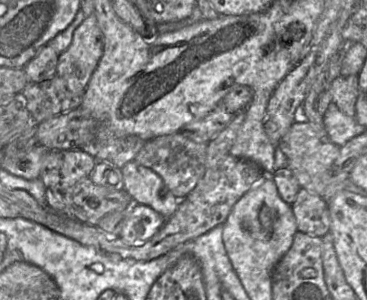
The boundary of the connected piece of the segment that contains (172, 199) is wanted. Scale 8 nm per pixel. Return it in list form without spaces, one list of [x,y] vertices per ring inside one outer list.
[[[134,160],[122,168],[123,189],[136,203],[144,204],[170,218],[177,209],[177,198],[165,185],[163,179],[153,170]]]

